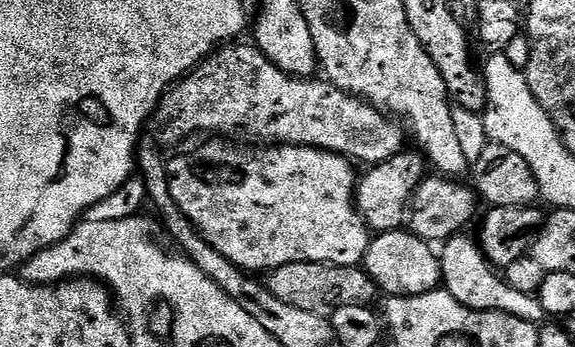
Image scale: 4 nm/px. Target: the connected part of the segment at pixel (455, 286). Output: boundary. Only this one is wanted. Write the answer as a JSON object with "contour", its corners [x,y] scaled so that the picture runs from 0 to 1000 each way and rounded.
{"contour":[[[793,674],[772,697],[763,732],[772,830],[805,882],[819,893],[889,905],[896,916],[936,937],[950,922],[951,911],[936,853],[885,827],[880,807],[870,790],[868,795],[863,790],[866,784],[821,686],[817,692],[812,677]]]}

